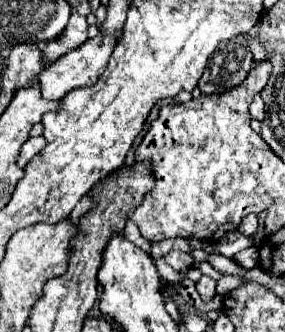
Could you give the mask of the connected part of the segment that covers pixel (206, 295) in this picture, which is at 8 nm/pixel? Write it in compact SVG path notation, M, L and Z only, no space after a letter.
M201 276L201 280L197 282L197 292L201 294L203 300L211 300L217 292L215 292L215 280L211 276Z

